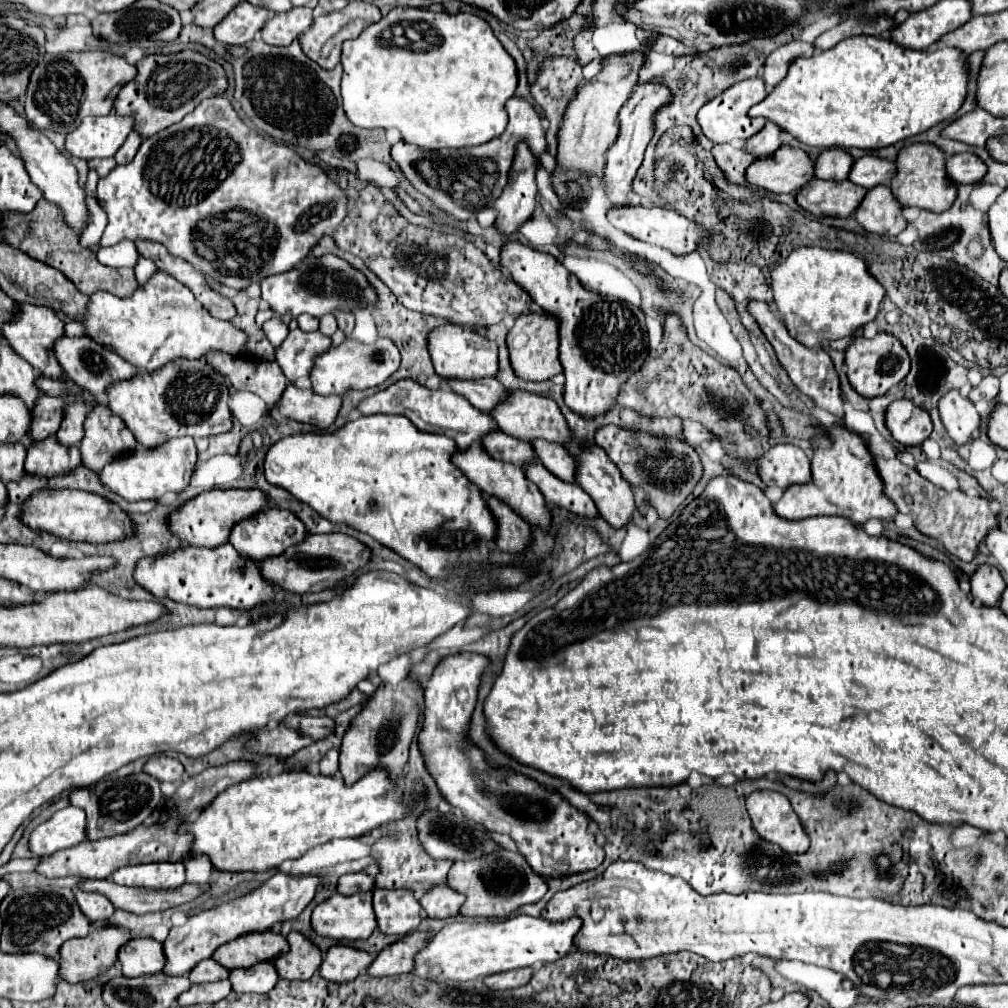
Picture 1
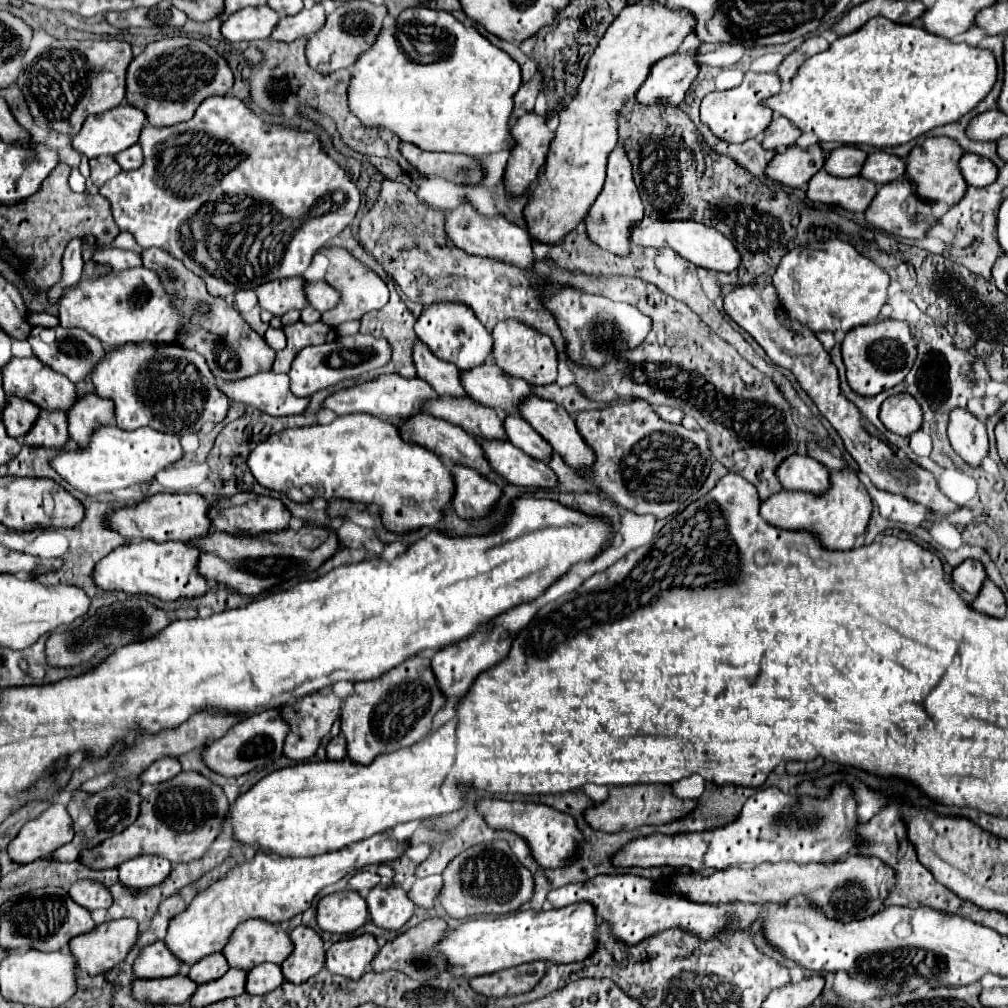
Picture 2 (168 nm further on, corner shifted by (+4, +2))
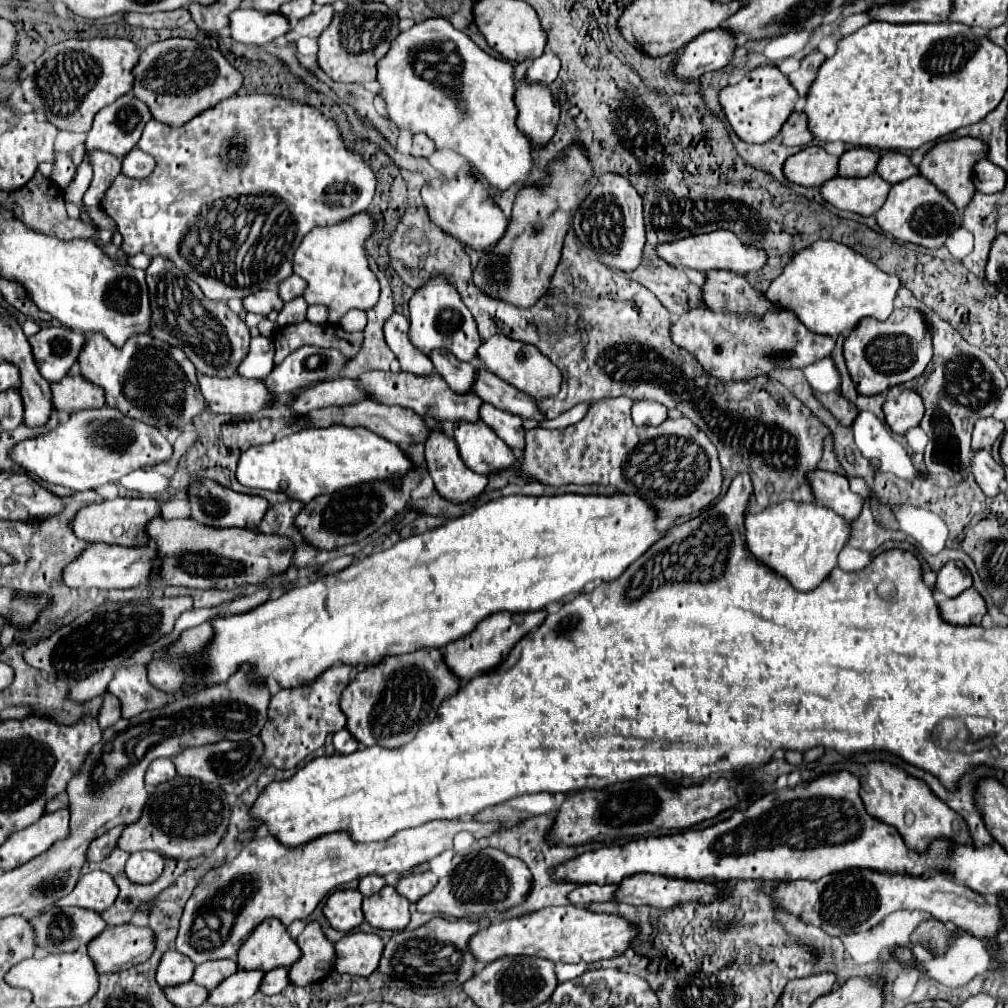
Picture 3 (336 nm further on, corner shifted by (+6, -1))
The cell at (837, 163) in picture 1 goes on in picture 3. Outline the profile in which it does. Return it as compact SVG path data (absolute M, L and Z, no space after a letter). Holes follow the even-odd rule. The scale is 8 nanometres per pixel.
M854 147L848 149L838 161L838 175L840 177L868 177L874 173L880 155L872 149Z

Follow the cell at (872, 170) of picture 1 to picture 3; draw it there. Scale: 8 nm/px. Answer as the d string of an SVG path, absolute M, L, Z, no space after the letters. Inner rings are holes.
M888 151L880 157L878 161L878 167L876 167L876 173L888 181L888 183L900 183L908 177L914 177L918 175L918 167L914 167L910 163L910 159L898 151Z

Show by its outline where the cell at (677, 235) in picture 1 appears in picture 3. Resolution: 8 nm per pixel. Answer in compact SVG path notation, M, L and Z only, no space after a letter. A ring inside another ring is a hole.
M724 229L714 231L714 233L686 237L686 239L676 239L676 241L670 241L670 243L660 243L656 247L656 253L668 263L680 263L682 267L696 269L696 271L724 269L724 271L732 271L732 273L742 275L742 273L748 273L748 271L756 271L764 265L764 251L744 247L740 243L740 239L736 239L736 235L732 235L732 231L724 231Z

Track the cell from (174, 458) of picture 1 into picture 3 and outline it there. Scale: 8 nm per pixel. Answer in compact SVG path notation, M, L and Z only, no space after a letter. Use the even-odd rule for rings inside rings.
M100 407L64 417L58 429L44 437L18 443L10 455L24 471L34 473L48 483L70 487L74 491L88 491L104 483L118 483L124 475L136 469L168 461L172 457L172 445L156 427L132 423L132 419L120 415L120 411Z

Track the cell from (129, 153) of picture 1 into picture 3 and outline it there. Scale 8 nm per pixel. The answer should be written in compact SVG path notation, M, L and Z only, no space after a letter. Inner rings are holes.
M138 147L132 149L124 159L122 159L122 173L128 177L136 177L142 179L146 175L150 175L154 169L154 159L152 155L140 151Z

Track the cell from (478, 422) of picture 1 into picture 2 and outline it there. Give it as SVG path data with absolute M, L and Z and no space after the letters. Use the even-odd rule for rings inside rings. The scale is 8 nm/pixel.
M380 374L376 380L364 382L364 384L356 384L352 388L340 390L330 394L324 400L324 408L330 408L332 412L336 412L338 416L342 414L354 414L354 412L366 412L372 416L378 416L380 420L396 420L400 418L410 418L414 412L418 412L418 404L428 400L428 398L436 398L438 394L420 378L402 378L398 374Z

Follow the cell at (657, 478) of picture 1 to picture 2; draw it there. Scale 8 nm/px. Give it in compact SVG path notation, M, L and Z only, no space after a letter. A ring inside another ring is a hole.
M632 400L632 402L624 402L624 404L612 404L612 406L606 406L606 408L602 408L602 410L584 410L584 412L580 412L580 414L574 418L574 422L576 422L576 428L578 428L580 436L584 438L584 442L592 448L592 452L594 452L594 456L596 456L594 464L584 470L584 476L582 476L582 478L592 480L592 484L594 484L598 490L602 490L602 492L604 492L606 496L610 496L618 506L622 506L622 508L626 508L626 510L630 510L630 512L634 512L634 514L652 514L652 516L656 516L656 518L668 518L668 516L678 514L678 512L684 508L684 504L688 502L688 498L690 498L694 492L698 492L698 490L702 488L702 484L706 482L706 478L708 478L708 474L710 474L710 468L712 468L712 452L710 452L710 444L708 444L706 432L702 432L702 430L686 430L682 424L668 424L668 422L664 422L662 418L656 416L656 412L652 410L652 406L650 406L646 400Z

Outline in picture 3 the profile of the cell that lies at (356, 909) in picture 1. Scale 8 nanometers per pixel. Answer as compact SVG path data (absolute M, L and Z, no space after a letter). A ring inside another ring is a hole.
M344 889L344 891L334 891L326 903L324 903L324 917L336 931L352 931L356 929L362 921L362 895L356 889Z

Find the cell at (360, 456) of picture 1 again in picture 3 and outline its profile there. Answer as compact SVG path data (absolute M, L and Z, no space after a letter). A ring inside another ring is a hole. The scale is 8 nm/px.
M330 425L322 429L312 427L266 445L250 447L238 461L236 479L246 487L278 491L290 499L310 503L318 495L336 493L360 483L390 481L396 485L396 481L412 469L414 463L408 455L388 439L364 427Z

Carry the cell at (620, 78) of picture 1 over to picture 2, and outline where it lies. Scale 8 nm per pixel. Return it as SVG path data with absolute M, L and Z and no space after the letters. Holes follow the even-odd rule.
M636 2L620 10L592 54L578 94L560 112L556 138L524 208L530 240L554 246L582 222L604 186L606 160L618 140L616 116L620 108L638 92L652 64L674 54L688 34L694 34L694 16L690 12L670 10L660 2Z

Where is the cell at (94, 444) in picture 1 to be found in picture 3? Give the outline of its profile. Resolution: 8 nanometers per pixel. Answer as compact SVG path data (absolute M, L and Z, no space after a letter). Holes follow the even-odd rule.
M68 377L52 383L52 401L58 411L72 415L76 411L104 407L104 389L82 377Z

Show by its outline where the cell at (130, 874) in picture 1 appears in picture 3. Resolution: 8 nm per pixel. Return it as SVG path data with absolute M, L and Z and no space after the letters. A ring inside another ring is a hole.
M154 851L132 853L126 861L126 877L132 883L154 883L164 869L164 859Z

